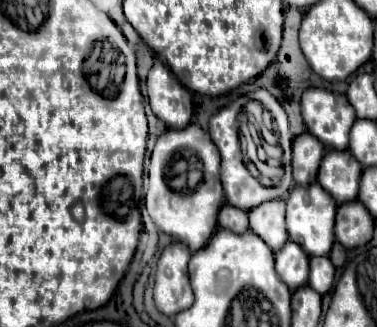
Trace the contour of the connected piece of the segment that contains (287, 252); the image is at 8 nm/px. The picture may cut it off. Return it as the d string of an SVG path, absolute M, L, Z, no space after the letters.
M287 240L285 246L279 252L275 252L275 270L291 290L297 290L299 286L307 284L307 274L309 274L307 262L309 256L297 242L291 240Z

